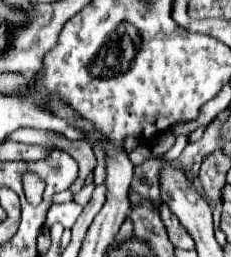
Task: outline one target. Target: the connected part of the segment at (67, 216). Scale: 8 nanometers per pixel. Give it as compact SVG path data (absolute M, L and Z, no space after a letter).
M73 201L64 204L53 204L48 210L44 226L52 226L57 219L66 229L72 229L82 210L83 206Z

